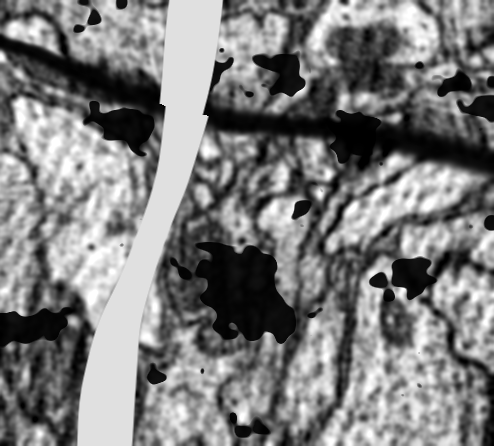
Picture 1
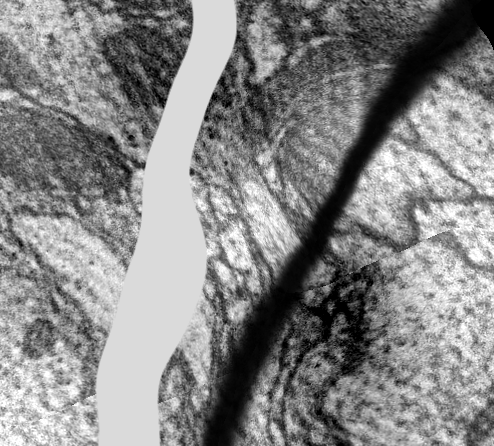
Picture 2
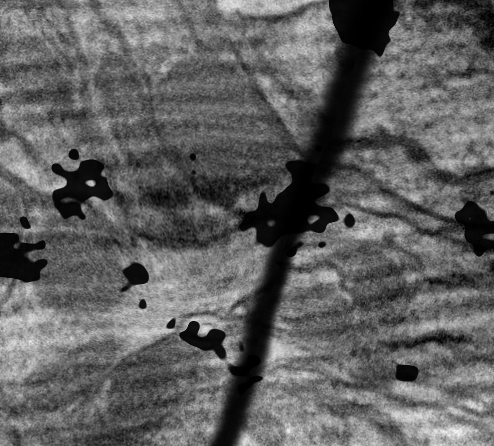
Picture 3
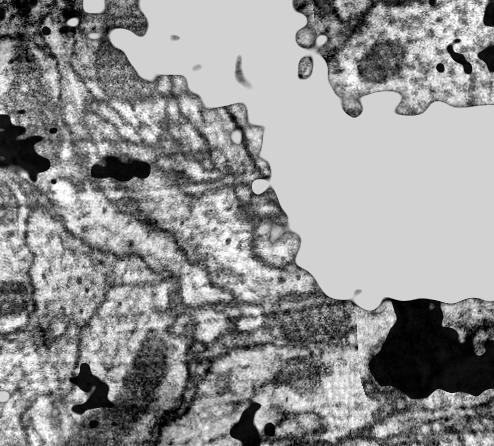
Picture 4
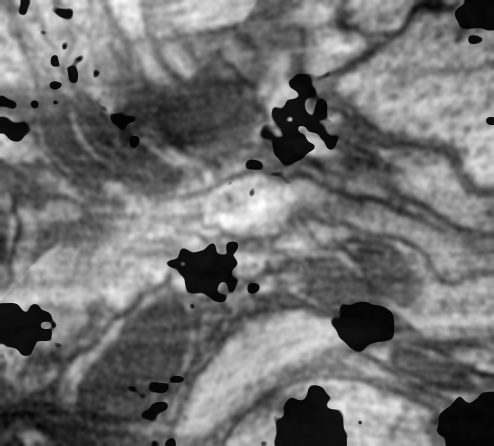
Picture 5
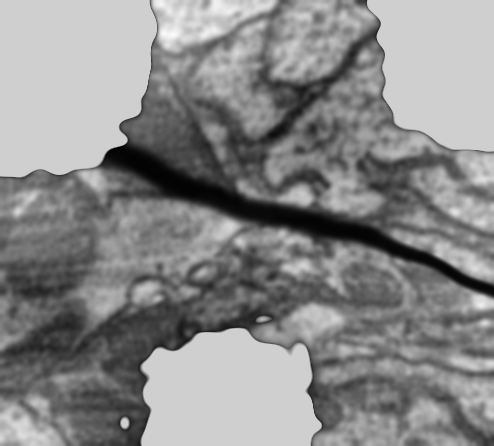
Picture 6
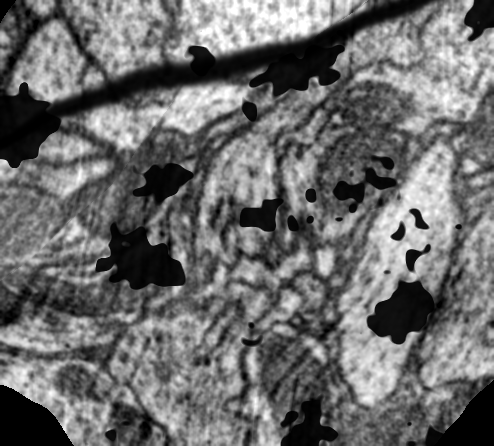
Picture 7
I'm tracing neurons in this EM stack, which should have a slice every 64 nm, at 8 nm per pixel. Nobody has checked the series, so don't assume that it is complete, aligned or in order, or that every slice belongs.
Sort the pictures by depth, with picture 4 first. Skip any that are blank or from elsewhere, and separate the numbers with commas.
4, 1, 7, 5, 2, 3, 6

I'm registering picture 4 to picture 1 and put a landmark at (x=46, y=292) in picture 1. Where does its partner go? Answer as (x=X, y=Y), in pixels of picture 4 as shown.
(x=364, y=424)

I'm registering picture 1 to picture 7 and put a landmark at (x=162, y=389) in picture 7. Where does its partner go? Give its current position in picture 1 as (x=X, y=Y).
(x=234, y=48)

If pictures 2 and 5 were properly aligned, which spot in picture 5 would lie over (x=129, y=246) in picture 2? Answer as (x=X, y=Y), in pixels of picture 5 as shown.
(x=245, y=315)

